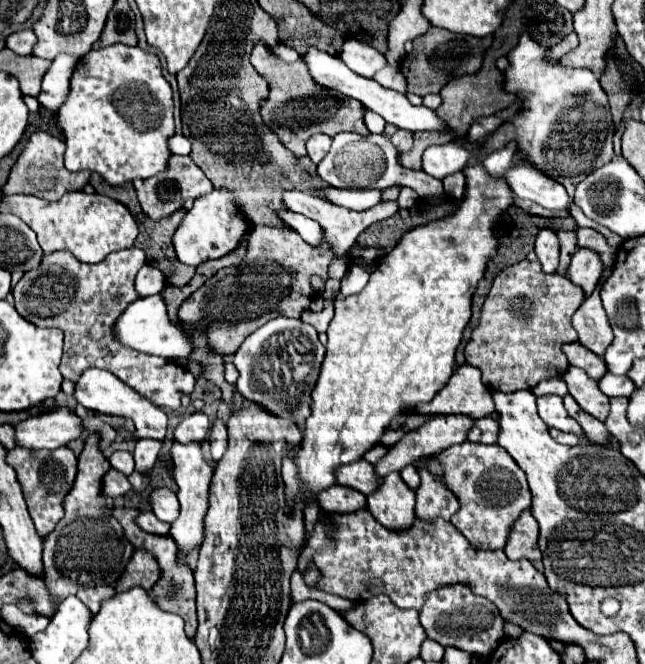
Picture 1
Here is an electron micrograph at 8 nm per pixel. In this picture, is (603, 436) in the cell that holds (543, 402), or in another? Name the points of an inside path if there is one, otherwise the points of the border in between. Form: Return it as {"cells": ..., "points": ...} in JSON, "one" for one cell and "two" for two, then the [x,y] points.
{"cells":"two","points":[[563,397],[564,407],[569,416],[577,420],[583,432],[587,434],[591,442],[594,442],[594,445]]}

